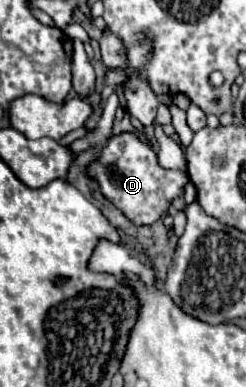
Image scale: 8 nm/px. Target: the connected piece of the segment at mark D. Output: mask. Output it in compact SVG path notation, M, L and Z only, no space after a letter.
M130 132L110 138L100 158L90 164L88 172L98 180L102 194L112 200L136 224L156 222L188 182L186 174L160 168L150 142L142 142L136 134Z

